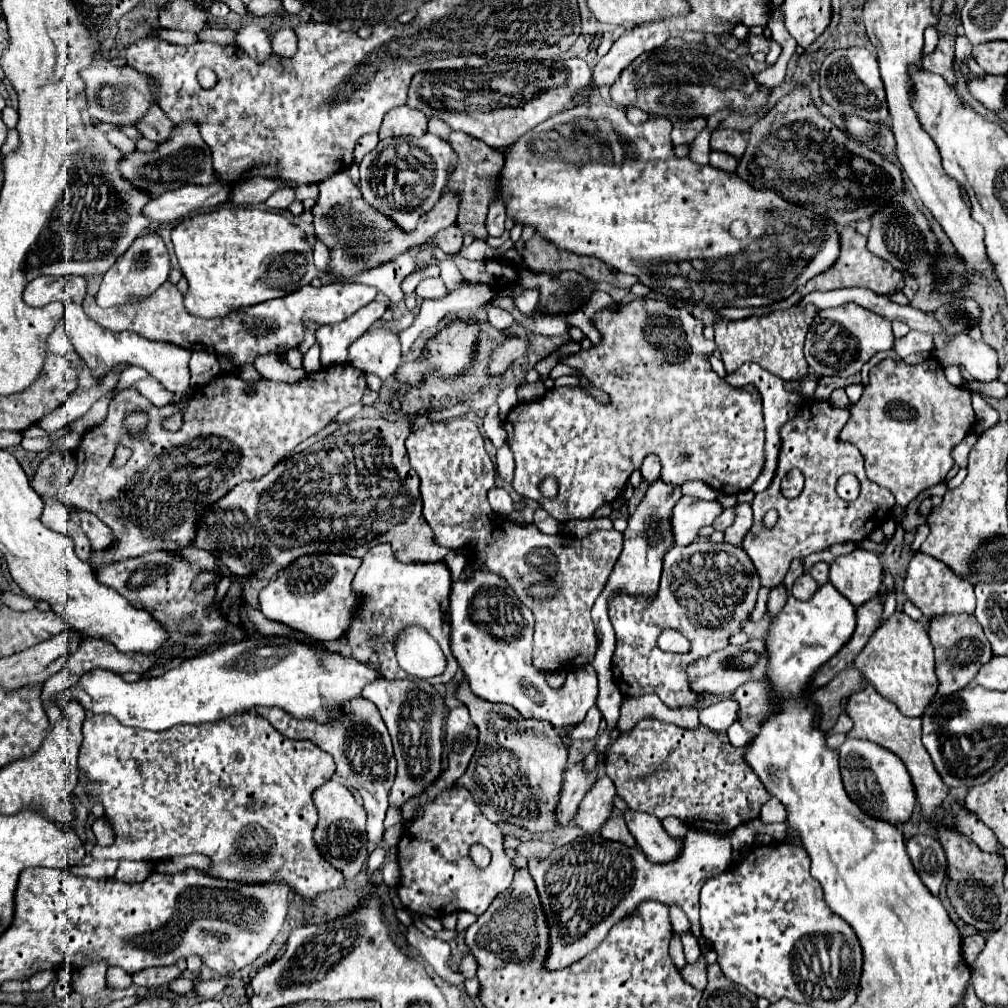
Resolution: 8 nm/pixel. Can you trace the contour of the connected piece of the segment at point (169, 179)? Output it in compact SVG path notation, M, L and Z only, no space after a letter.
M177 125L171 133L171 137L165 143L159 143L155 151L141 153L135 151L127 155L119 163L119 173L125 181L129 181L135 189L141 189L149 193L151 197L157 197L159 193L183 187L183 185L209 185L215 181L213 169L209 165L209 151L207 147L201 147L197 143L203 143L199 137L199 131L195 125Z

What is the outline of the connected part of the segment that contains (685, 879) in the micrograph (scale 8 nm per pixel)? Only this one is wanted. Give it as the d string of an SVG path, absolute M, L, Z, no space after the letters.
M689 829L681 853L667 863L651 863L639 847L607 841L599 833L577 837L575 841L557 847L557 851L543 863L531 859L529 873L537 885L543 913L547 907L549 915L555 919L547 921L549 951L545 957L545 969L565 969L583 959L597 949L613 925L631 917L643 901L659 901L667 907L677 905L685 911L689 921L699 927L699 889L709 879L727 871L729 863L729 835L721 837L701 829Z

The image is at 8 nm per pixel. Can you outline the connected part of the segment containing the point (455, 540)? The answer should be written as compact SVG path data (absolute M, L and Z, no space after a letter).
M455 419L451 423L425 425L423 429L413 431L405 441L411 467L417 471L423 499L423 517L433 529L433 543L443 545L451 551L469 549L471 561L465 565L465 577L469 579L475 569L485 567L491 573L501 575L507 585L515 591L521 605L529 607L535 615L535 633L533 633L533 667L535 669L573 669L575 665L591 663L591 657L597 649L595 627L591 621L591 605L601 595L611 575L611 569L621 553L623 535L615 529L595 531L585 539L571 539L569 535L543 535L533 523L519 525L509 519L503 519L493 513L487 501L487 491L495 487L497 471L485 451L483 437L473 421Z

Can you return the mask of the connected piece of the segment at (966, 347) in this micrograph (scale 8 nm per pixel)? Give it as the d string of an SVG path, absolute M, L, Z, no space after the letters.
M967 335L953 337L943 349L935 349L933 357L943 367L965 367L973 379L983 383L993 381L999 375L997 353L983 341L973 341Z

